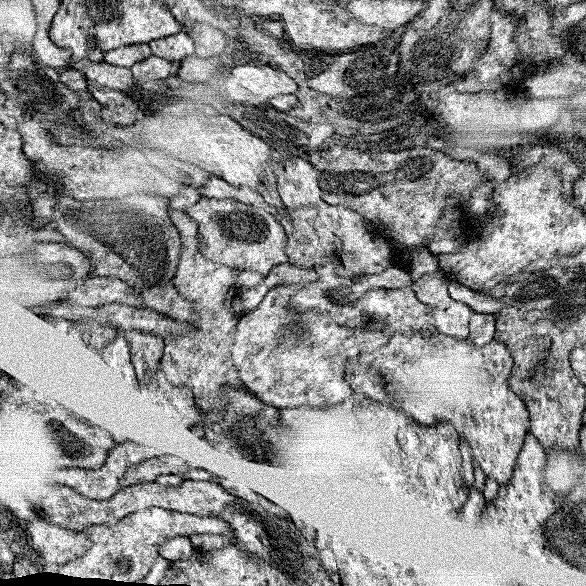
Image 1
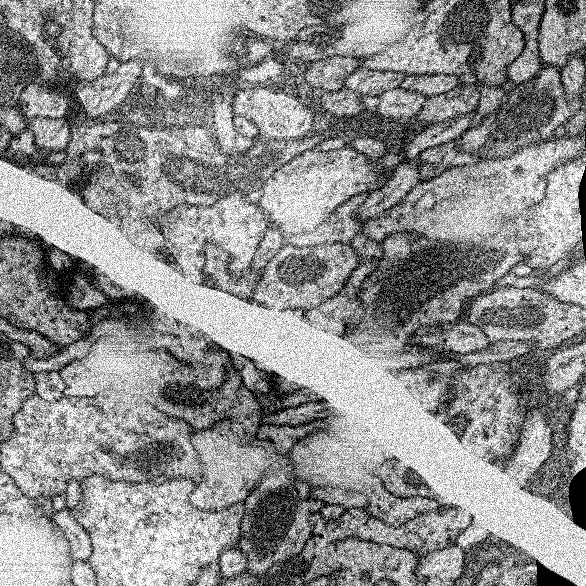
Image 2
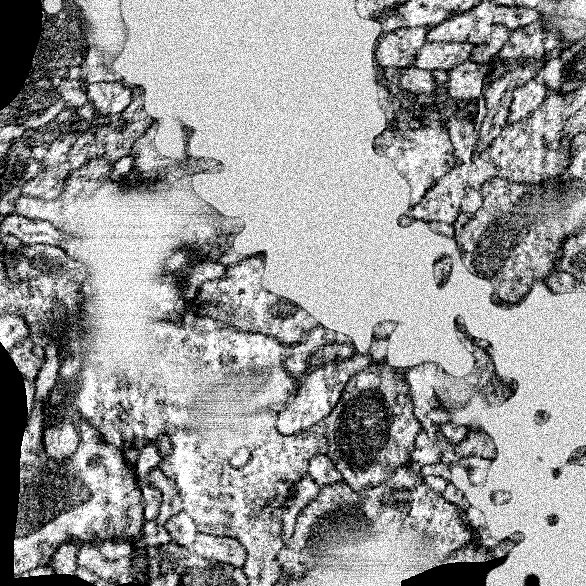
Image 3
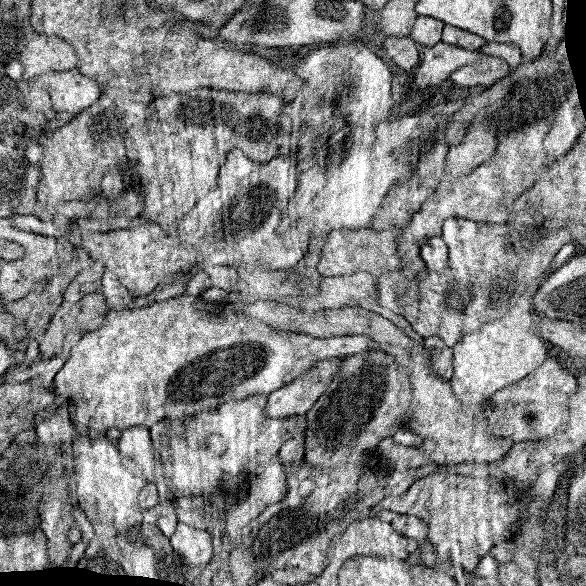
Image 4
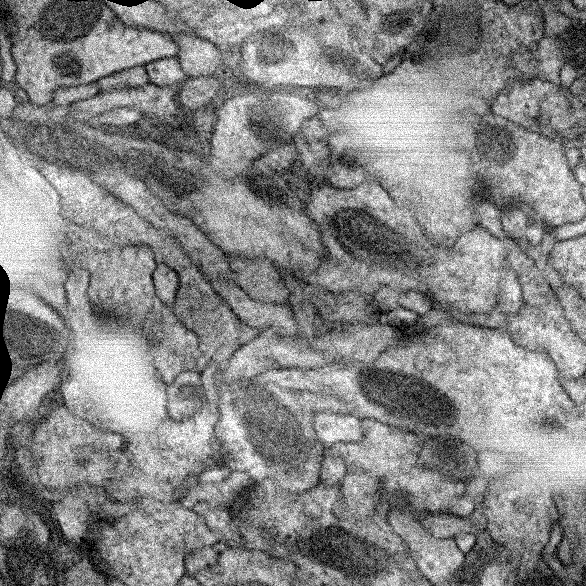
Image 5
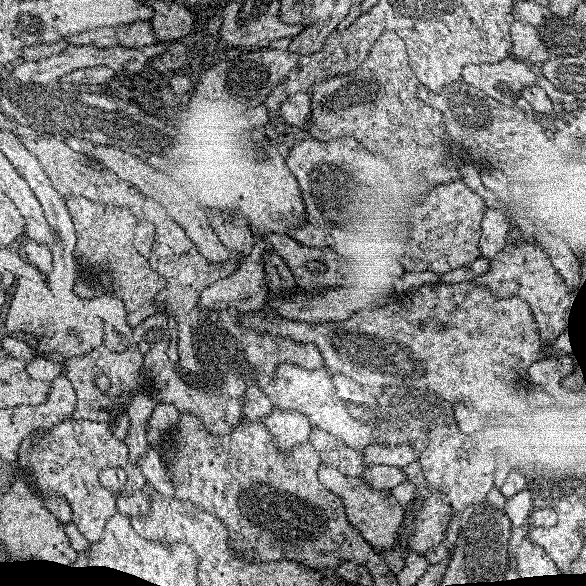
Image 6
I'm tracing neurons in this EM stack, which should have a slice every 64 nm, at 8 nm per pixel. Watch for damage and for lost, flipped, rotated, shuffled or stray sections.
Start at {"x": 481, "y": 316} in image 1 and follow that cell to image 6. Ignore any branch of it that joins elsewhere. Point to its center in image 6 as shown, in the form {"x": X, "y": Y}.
{"x": 492, "y": 240}

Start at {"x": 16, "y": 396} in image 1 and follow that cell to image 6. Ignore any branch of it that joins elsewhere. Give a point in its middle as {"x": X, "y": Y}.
{"x": 0, "y": 383}

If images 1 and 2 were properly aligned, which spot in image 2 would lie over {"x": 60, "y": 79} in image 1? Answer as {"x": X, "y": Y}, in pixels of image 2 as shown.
{"x": 508, "y": 99}

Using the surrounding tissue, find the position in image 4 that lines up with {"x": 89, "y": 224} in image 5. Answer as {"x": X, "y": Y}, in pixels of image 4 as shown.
{"x": 507, "y": 196}

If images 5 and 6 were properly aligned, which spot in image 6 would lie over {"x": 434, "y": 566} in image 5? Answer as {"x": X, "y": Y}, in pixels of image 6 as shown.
{"x": 369, "y": 522}

